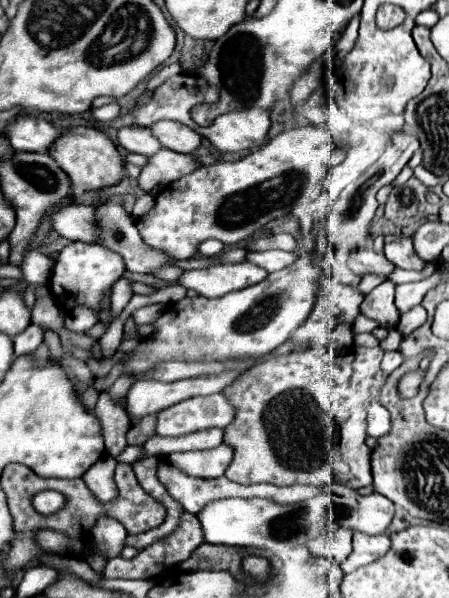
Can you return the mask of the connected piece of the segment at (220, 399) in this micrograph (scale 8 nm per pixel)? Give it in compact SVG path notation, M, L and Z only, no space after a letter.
M224 394L194 396L158 412L156 432L178 438L204 428L226 428L234 418L234 408Z

